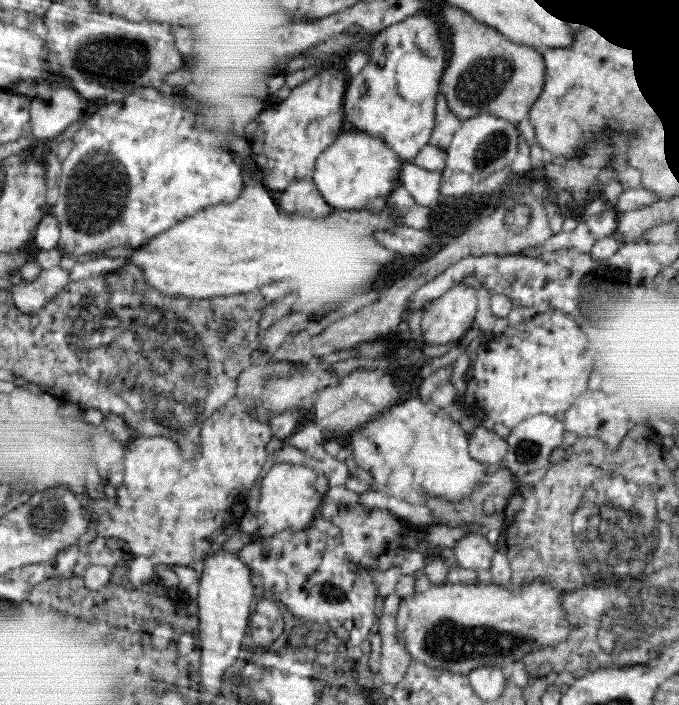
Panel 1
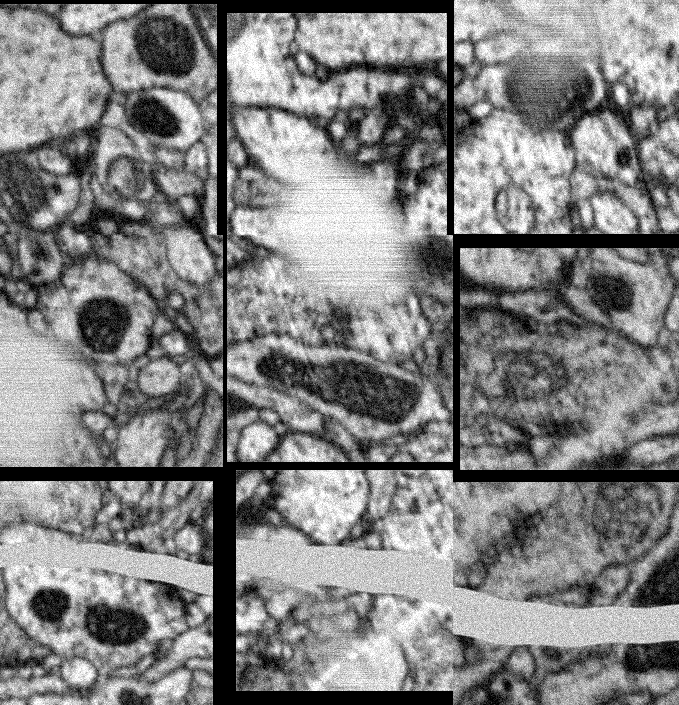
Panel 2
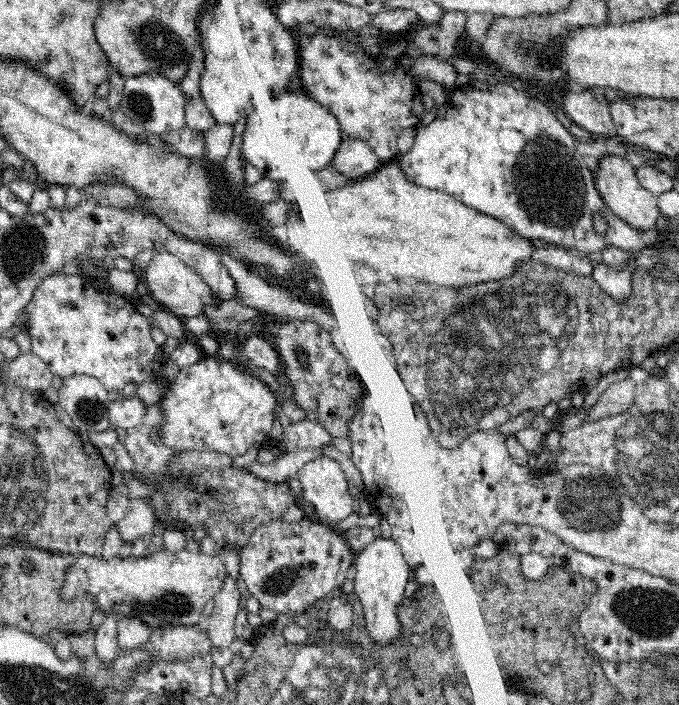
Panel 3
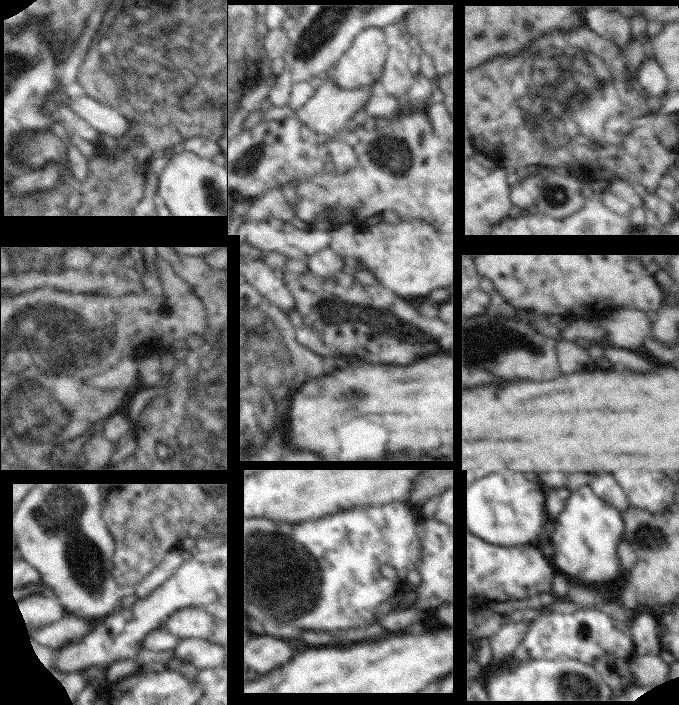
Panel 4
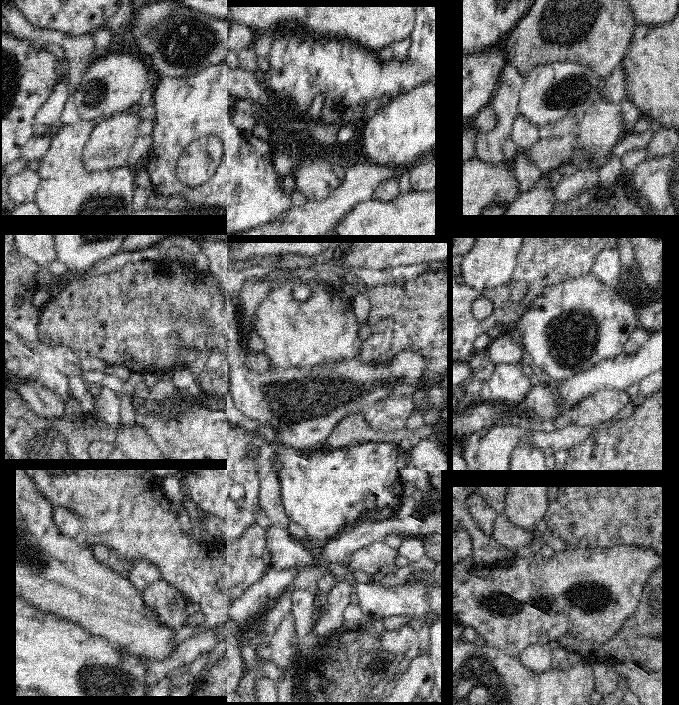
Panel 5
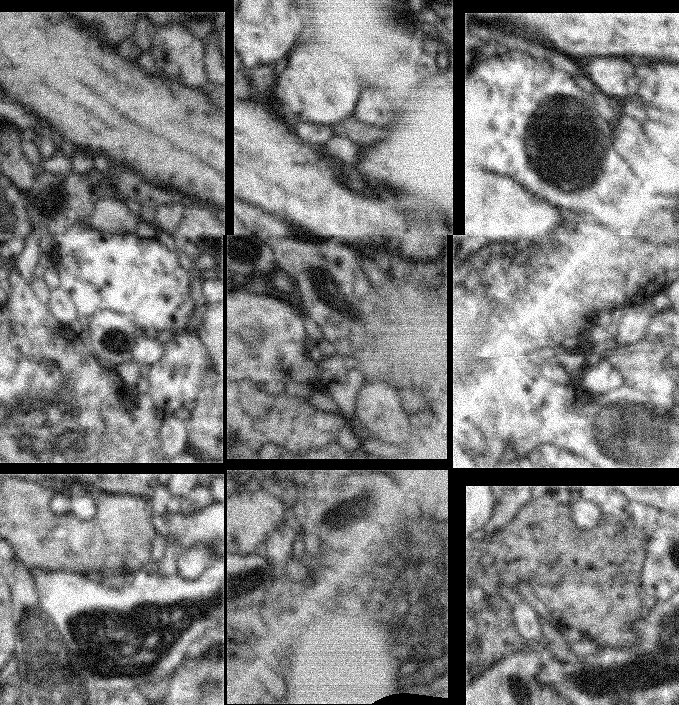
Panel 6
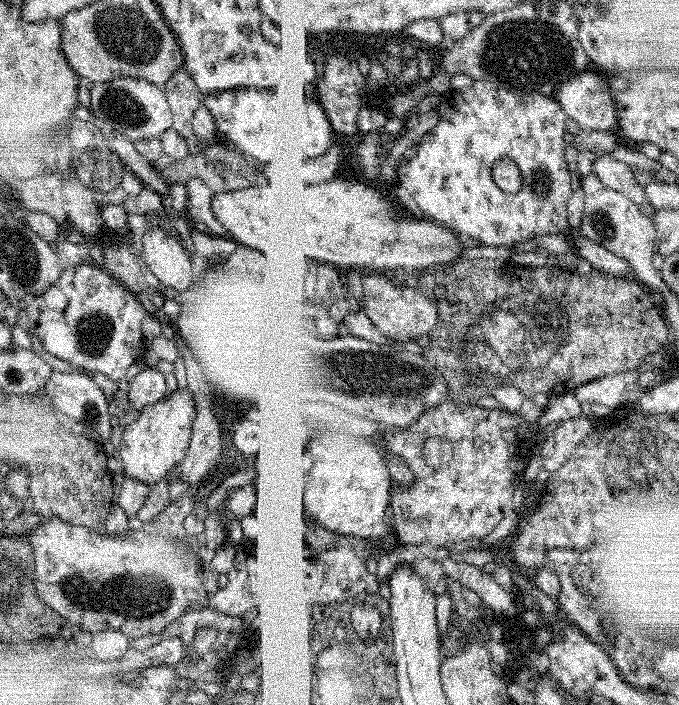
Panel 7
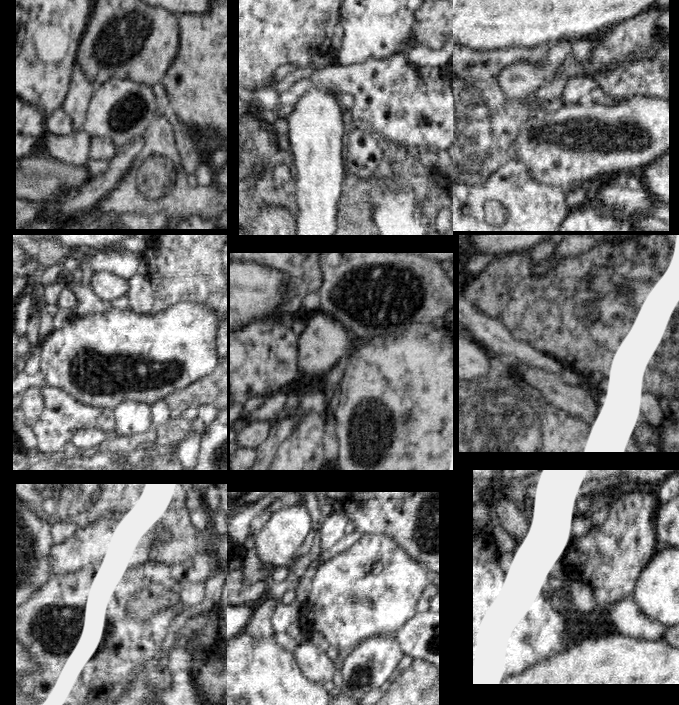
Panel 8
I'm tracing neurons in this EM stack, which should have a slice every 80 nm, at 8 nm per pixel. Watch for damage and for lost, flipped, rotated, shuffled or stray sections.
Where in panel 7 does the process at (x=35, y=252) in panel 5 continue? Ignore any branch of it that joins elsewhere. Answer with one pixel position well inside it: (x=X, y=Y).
(x=671, y=225)

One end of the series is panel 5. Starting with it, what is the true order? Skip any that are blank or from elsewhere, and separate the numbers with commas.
5, 2, 7, 8, 1, 3, 6, 4

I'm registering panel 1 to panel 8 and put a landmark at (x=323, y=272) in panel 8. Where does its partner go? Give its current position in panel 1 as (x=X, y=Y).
(x=57, y=33)

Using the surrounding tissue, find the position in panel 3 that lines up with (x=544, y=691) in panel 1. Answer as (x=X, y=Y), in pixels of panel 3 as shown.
(x=68, y=651)

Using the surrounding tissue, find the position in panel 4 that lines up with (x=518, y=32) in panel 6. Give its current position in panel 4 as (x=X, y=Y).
(x=372, y=649)

